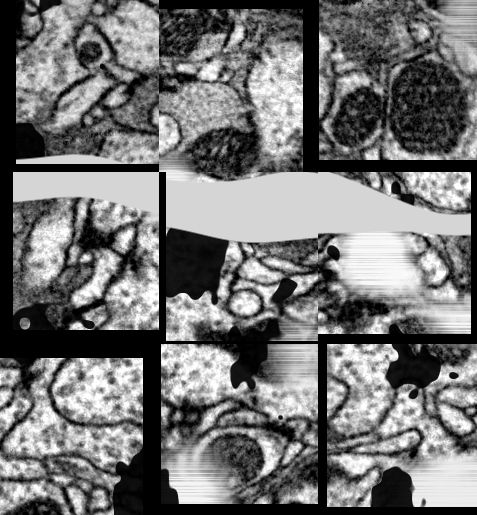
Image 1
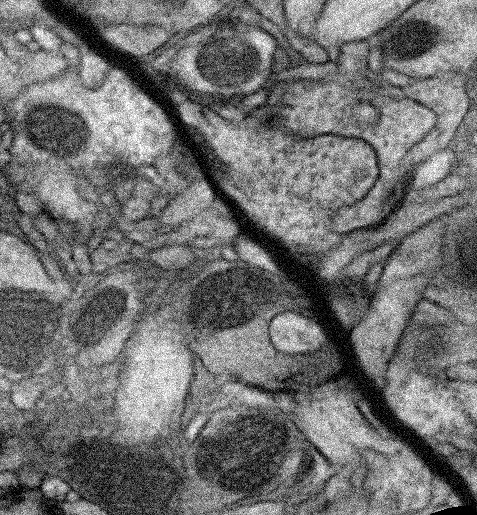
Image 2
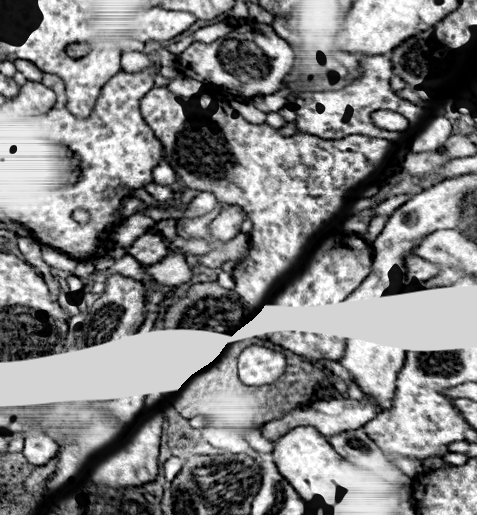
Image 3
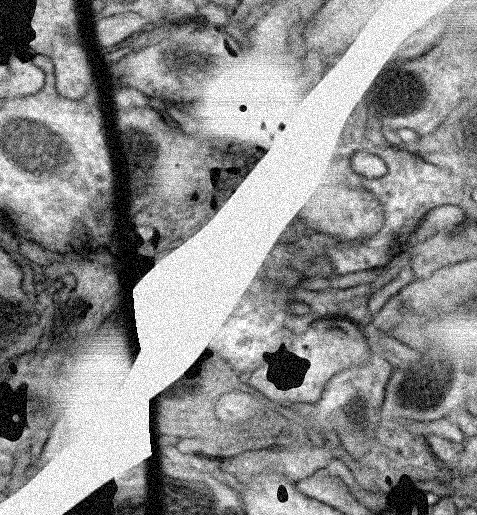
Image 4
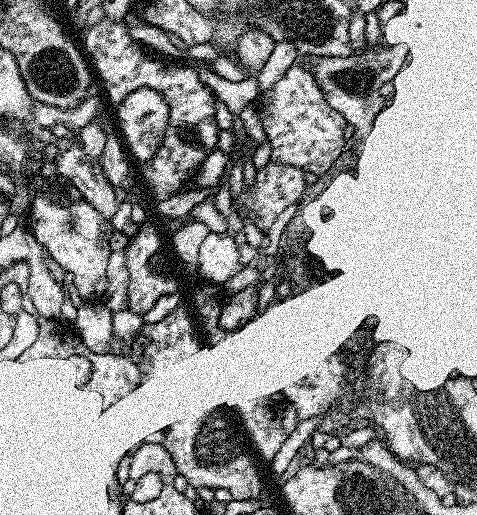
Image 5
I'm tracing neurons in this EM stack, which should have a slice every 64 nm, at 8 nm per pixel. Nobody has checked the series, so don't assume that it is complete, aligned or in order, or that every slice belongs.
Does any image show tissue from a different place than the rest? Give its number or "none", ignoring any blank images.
none

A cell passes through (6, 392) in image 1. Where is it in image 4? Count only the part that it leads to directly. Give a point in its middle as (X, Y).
(446, 218)

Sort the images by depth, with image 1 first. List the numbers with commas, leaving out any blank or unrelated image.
1, 2, 3, 4, 5

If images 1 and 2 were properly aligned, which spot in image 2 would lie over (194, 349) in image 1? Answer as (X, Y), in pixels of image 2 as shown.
(255, 169)

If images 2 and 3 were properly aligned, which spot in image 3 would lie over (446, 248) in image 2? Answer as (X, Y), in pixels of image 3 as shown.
(450, 212)

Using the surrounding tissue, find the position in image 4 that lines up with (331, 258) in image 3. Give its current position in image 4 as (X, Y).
(325, 339)

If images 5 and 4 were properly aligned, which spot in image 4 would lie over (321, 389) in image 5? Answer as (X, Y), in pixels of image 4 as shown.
(96, 287)

